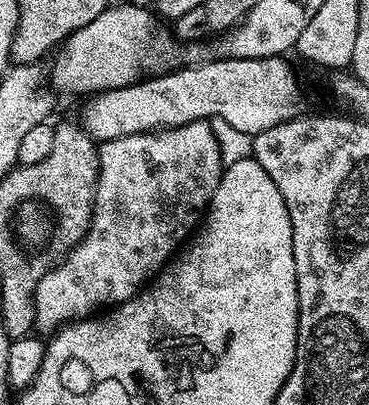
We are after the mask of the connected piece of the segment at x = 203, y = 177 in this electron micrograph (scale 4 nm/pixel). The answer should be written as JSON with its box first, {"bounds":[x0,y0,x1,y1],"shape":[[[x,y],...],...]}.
{"bounds":[33,121,223,336],"shape":[[[208,121],[192,122],[182,126],[168,126],[165,130],[148,130],[145,134],[132,134],[131,136],[123,136],[122,138],[100,143],[97,152],[97,187],[95,188],[93,215],[89,221],[89,230],[85,234],[85,239],[55,269],[49,270],[47,276],[43,276],[43,280],[39,280],[39,284],[33,293],[33,303],[35,304],[34,327],[38,331],[41,329],[42,332],[40,331],[40,333],[42,335],[49,336],[68,323],[96,315],[106,308],[115,307],[120,302],[125,302],[128,298],[133,297],[164,267],[166,262],[170,261],[178,253],[182,243],[198,229],[203,218],[202,211],[209,205],[211,196],[221,179],[222,169],[223,163],[221,161],[219,140],[215,138]]]}

